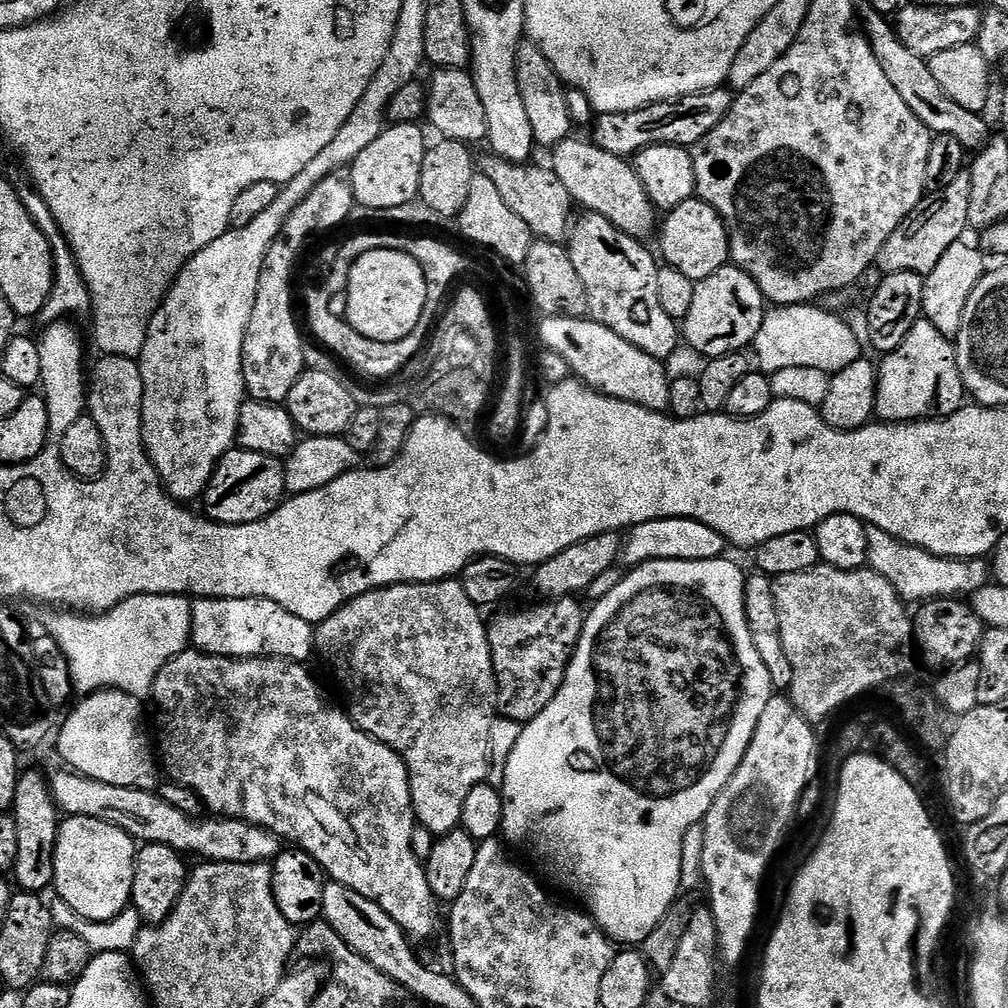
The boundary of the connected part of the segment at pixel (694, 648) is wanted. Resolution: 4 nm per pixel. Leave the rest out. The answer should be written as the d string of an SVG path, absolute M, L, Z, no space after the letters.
M728 559L706 562L655 560L639 564L624 576L610 594L595 601L587 613L580 644L576 647L576 655L572 657L558 694L554 694L550 706L546 706L546 710L542 710L538 718L524 725L518 738L518 746L514 746L514 754L510 754L506 766L502 789L503 839L513 849L521 848L558 887L565 888L572 896L577 896L587 915L595 920L609 940L620 946L643 945L650 930L658 927L667 912L677 903L676 895L681 895L682 892L682 842L688 830L703 821L720 791L738 770L754 738L758 718L762 718L766 702L770 702L774 695L772 675L762 662L762 654L758 654L758 646L754 646L754 634L750 632L748 625L744 601L746 572Z

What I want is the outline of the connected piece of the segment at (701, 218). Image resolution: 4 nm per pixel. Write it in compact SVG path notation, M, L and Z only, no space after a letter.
M699 198L682 202L682 206L674 206L674 210L667 213L659 225L659 238L659 255L662 260L664 255L663 263L681 274L686 274L686 278L691 280L710 278L714 270L729 263L728 231L724 219L718 214L718 210L714 210L714 206Z

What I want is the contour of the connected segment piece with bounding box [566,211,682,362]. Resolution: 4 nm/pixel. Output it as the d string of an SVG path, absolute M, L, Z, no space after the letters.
M585 211L584 217L575 221L566 247L570 254L570 262L574 262L574 270L578 270L578 278L582 278L582 286L586 286L588 295L588 311L591 319L602 326L614 330L618 338L626 338L630 346L638 346L638 350L646 350L659 360L669 361L670 356L680 347L681 333L677 321L670 318L658 299L658 270L661 265L647 243L628 237L622 230L607 221L602 214Z

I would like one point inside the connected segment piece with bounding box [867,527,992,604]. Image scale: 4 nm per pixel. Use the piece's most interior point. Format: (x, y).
(917, 575)

